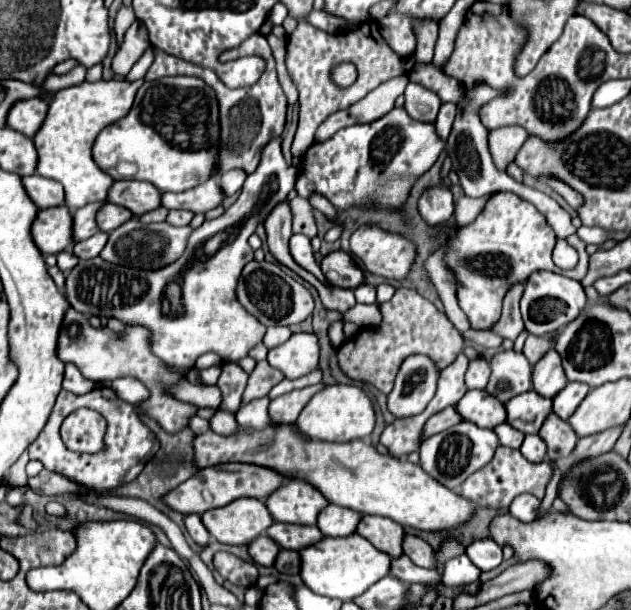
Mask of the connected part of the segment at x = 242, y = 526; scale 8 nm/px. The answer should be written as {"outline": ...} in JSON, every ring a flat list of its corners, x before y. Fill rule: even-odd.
{"outline":[[238,498,200,518,210,536,222,544,250,544,274,522,264,502,256,498]]}

